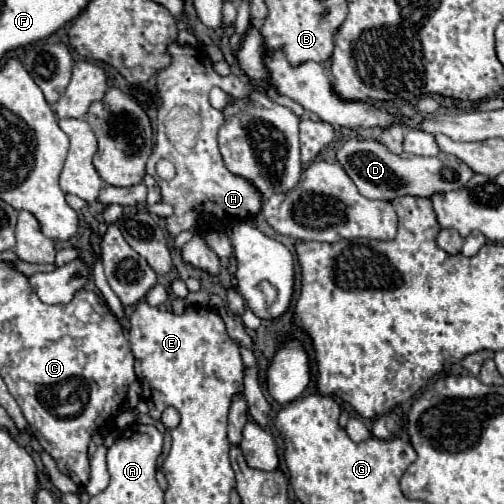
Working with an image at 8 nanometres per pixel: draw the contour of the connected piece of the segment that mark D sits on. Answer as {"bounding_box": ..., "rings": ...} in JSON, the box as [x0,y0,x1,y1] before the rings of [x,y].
{"bounding_box":[336,138,474,200],"rings":[[[360,138],[346,140],[336,156],[342,168],[356,184],[358,192],[366,198],[376,198],[376,200],[392,200],[396,196],[406,196],[406,194],[430,198],[436,192],[460,190],[474,176],[474,170],[470,170],[470,166],[466,166],[460,158],[454,158],[452,154],[440,152],[434,158],[406,156],[406,154],[398,156],[388,152],[382,144],[374,140],[360,140]]]}

